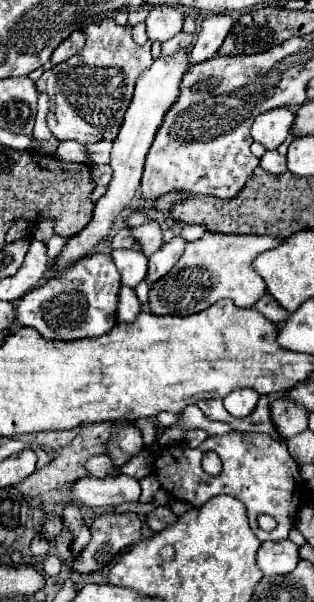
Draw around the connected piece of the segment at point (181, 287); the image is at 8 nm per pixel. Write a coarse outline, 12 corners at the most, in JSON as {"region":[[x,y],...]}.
{"region":[[217,235],[187,243],[149,289],[153,315],[193,315],[219,299],[251,307],[253,259],[281,241]]}

